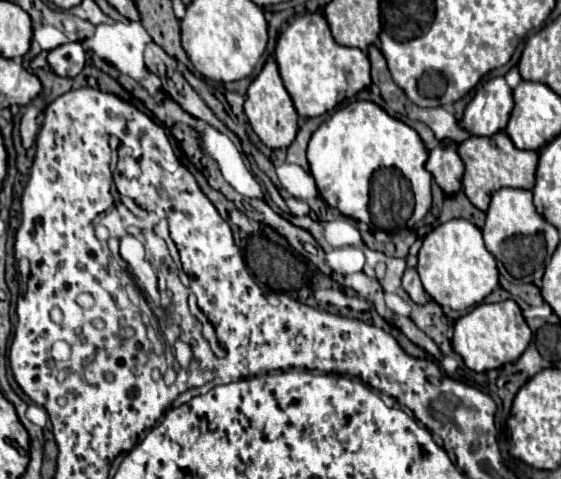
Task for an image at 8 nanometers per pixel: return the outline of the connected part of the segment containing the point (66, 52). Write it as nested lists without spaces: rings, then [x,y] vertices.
[[[66,43],[52,49],[46,57],[52,71],[60,77],[76,77],[84,69],[84,49],[76,43]]]

